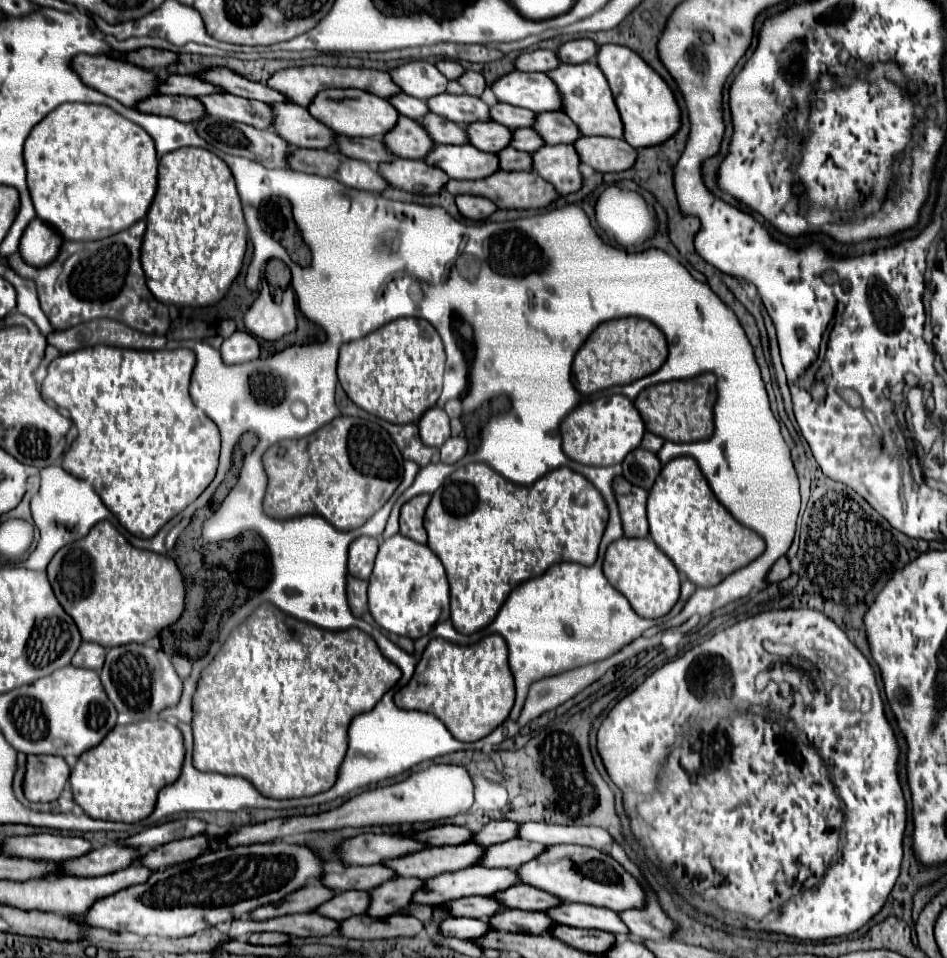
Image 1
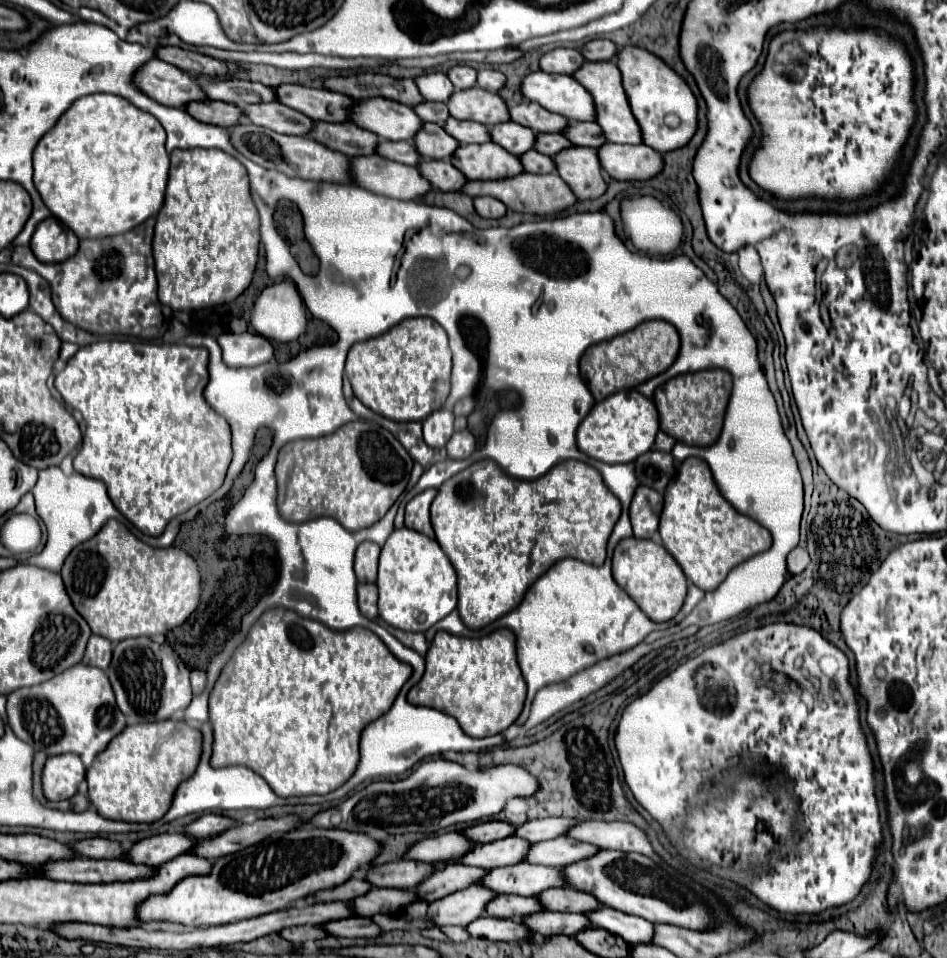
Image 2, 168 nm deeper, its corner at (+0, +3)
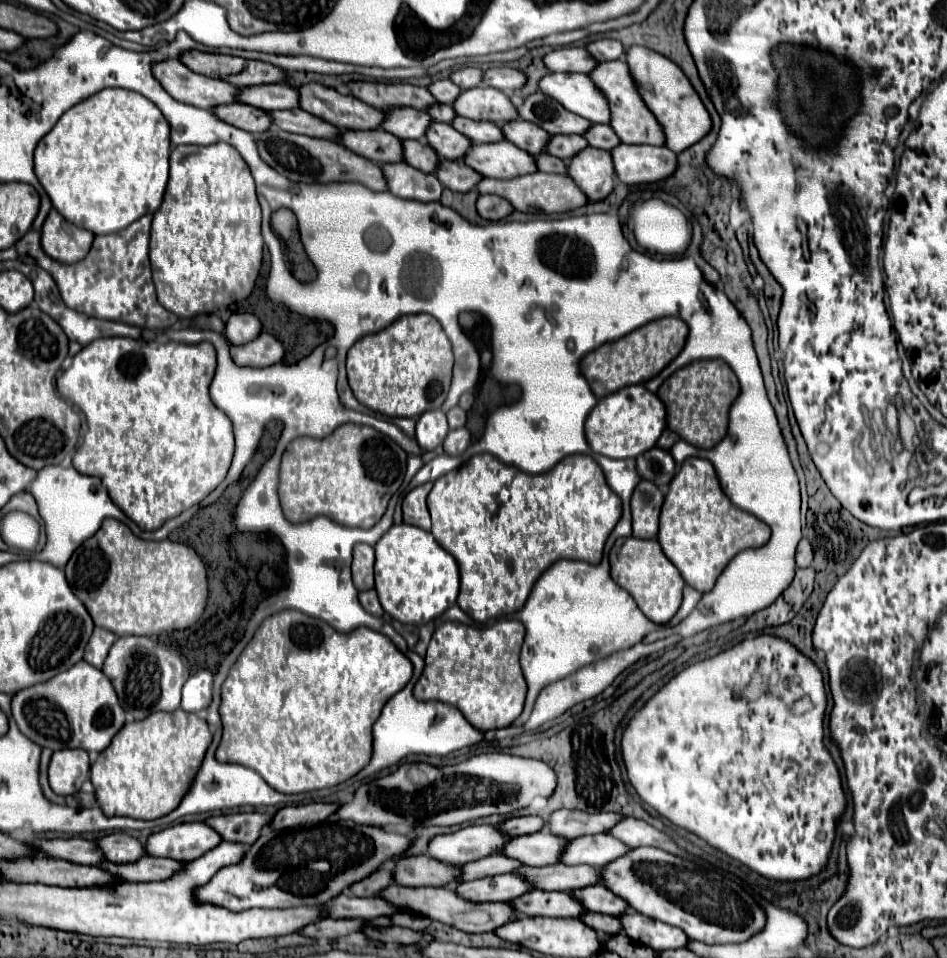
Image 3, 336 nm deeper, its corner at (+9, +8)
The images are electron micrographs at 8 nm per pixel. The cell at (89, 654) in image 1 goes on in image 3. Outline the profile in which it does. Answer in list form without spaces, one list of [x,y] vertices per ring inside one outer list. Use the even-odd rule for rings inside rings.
[[[95,627],[91,639],[89,639],[87,647],[85,647],[83,659],[85,659],[87,663],[91,663],[93,667],[101,669],[101,665],[103,665],[107,653],[109,653],[109,647],[113,645],[115,639],[117,639],[117,635],[113,635],[111,631],[101,629],[101,627]]]

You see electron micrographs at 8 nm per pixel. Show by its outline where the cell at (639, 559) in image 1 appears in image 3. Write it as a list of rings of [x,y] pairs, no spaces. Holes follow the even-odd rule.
[[[637,537],[617,539],[615,545],[611,547],[609,563],[613,581],[619,583],[625,591],[629,591],[637,607],[653,623],[667,623],[677,613],[685,581],[681,573],[675,569],[675,565],[665,557],[661,545],[655,539],[637,539]]]

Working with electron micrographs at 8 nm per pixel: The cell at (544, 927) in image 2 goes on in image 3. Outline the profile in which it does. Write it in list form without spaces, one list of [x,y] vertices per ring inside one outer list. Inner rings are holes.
[[[583,913],[579,917],[579,921],[583,921],[585,925],[589,925],[591,929],[595,929],[599,935],[615,935],[621,931],[621,925],[617,921],[617,917],[613,915],[603,915],[603,913]]]

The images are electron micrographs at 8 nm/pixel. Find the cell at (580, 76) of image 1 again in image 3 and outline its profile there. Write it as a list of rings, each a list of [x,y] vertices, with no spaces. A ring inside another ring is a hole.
[[[615,59],[615,61],[603,61],[597,63],[597,67],[589,73],[589,79],[595,83],[595,87],[605,93],[605,99],[609,101],[609,111],[611,111],[611,121],[609,125],[621,139],[621,143],[649,143],[649,145],[663,145],[663,131],[657,123],[657,119],[651,115],[651,111],[645,107],[641,101],[635,83],[631,79],[629,67],[625,59]]]

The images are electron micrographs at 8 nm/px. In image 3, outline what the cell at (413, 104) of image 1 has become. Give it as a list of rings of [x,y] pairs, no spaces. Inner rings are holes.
[[[435,103],[435,105],[429,105],[427,109],[429,117],[433,121],[441,121],[441,123],[451,123],[453,117],[455,117],[455,111],[451,105],[445,105],[445,103]]]

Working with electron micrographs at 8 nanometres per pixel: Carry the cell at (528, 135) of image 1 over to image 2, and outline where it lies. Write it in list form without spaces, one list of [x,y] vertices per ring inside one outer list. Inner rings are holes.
[[[538,134],[534,150],[554,158],[558,152],[562,152],[562,150],[566,150],[570,146],[574,146],[574,144],[570,144],[570,140],[564,134]]]

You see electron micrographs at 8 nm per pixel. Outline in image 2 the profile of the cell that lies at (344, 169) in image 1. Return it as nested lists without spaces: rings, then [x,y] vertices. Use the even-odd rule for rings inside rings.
[[[378,154],[350,160],[354,182],[374,194],[396,200],[418,200],[432,190],[432,186],[414,166],[398,164]]]

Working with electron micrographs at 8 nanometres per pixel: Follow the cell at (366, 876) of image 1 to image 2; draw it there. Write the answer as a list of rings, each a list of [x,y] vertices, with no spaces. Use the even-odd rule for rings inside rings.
[[[398,860],[382,866],[368,868],[368,882],[372,886],[384,886],[384,888],[412,888],[434,872],[434,866],[430,862],[418,862],[418,860]]]

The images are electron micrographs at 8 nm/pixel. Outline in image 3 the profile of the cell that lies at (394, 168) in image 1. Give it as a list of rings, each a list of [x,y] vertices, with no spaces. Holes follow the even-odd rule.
[[[441,159],[435,175],[443,187],[461,193],[471,191],[477,185],[477,181],[483,179],[477,171],[469,169],[461,159]]]

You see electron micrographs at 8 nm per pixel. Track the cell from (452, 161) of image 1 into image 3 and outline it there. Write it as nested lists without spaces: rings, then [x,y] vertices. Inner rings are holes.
[[[505,139],[487,145],[471,145],[463,161],[483,177],[493,179],[513,179],[537,171],[533,165],[533,155],[513,147]]]

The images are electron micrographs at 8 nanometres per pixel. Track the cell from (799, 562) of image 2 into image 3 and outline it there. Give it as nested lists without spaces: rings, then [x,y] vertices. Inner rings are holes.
[[[801,539],[797,545],[795,563],[797,563],[797,567],[809,567],[811,561],[813,561],[813,547],[809,547],[807,539]]]

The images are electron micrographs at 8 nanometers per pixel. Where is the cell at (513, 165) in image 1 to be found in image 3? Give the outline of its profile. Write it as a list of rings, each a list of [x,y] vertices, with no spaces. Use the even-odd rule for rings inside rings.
[[[545,151],[535,155],[535,163],[537,163],[537,169],[543,173],[567,173],[567,163]]]

